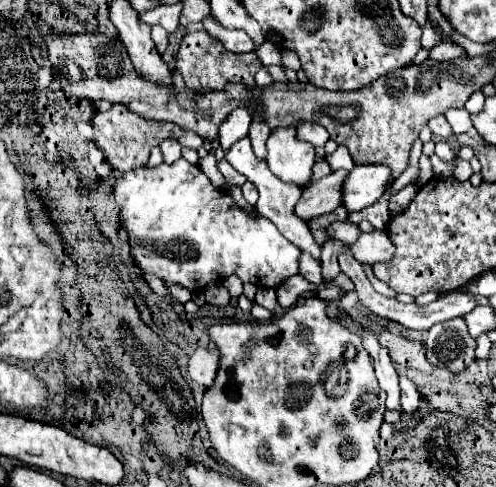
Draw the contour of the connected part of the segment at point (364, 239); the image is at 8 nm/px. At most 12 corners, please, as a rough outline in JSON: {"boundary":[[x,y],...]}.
{"boundary":[[385,230],[361,234],[351,254],[361,264],[391,260]]}

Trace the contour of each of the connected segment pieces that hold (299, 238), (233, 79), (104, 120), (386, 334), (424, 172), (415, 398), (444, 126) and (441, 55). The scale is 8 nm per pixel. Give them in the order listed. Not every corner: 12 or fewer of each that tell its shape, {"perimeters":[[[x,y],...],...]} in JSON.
{"perimeters":[[[241,138],[227,162],[257,188],[257,210],[315,260],[309,224],[293,212],[301,188],[285,184]],[[185,34],[177,70],[189,90],[255,88],[259,58]],[[123,104],[97,112],[93,142],[117,170],[145,166],[165,138],[201,148],[177,124],[145,120]],[[389,330],[379,342],[393,362],[405,368],[433,372],[423,356],[423,344]],[[425,154],[419,158],[419,178],[415,186],[423,186],[433,178],[431,162]],[[401,376],[403,410],[413,416],[423,400],[411,380]],[[445,116],[429,120],[429,128],[437,138],[447,140],[453,134]],[[437,44],[429,60],[445,62],[465,56],[457,44]]]}

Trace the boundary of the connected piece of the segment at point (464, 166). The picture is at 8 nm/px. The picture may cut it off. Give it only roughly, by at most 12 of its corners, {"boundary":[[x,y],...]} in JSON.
{"boundary":[[457,159],[454,177],[459,182],[470,179],[473,174],[468,161]]}

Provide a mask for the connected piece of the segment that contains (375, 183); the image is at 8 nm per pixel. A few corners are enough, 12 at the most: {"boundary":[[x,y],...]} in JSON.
{"boundary":[[355,166],[343,180],[345,210],[359,212],[387,192],[391,170]]}

